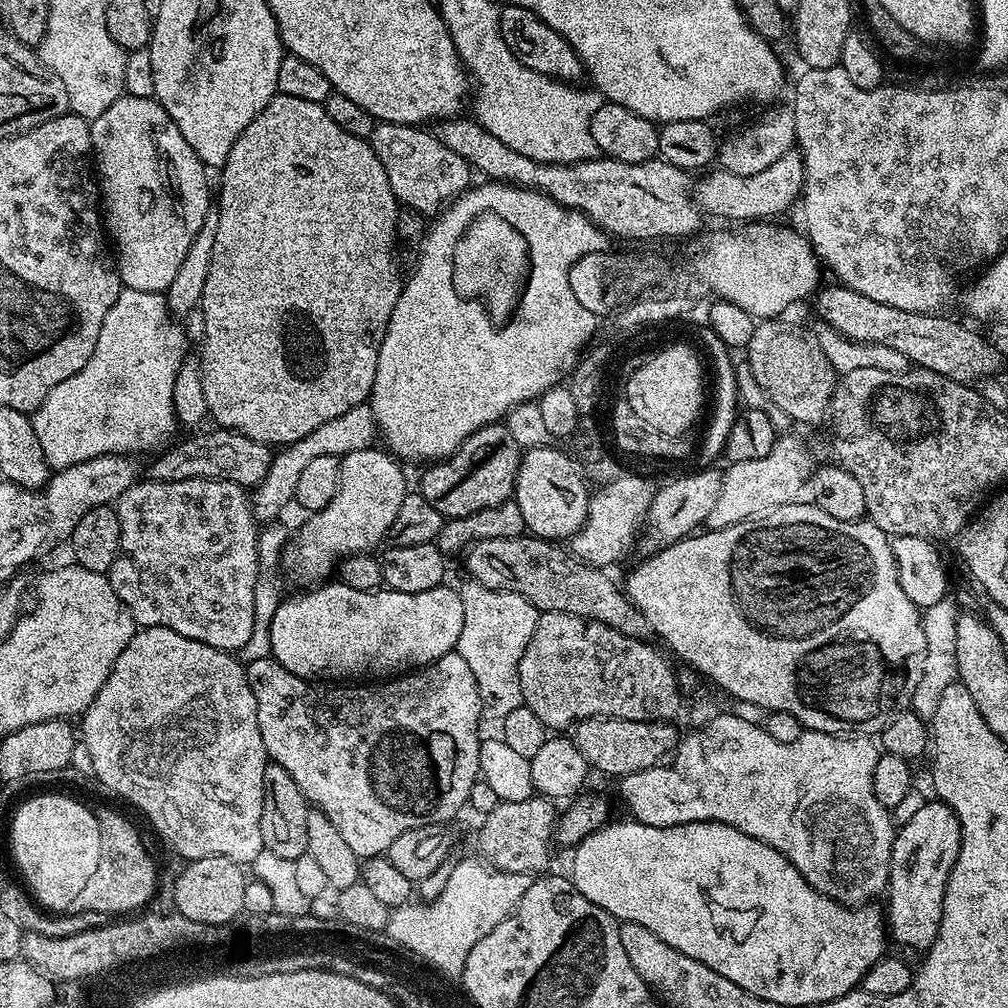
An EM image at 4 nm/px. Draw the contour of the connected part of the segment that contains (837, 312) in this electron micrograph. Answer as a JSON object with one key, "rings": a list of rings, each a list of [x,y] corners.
{"rings":[[[843,286],[821,287],[815,293],[816,312],[823,323],[857,344],[881,344],[898,350],[906,357],[909,365],[934,370],[949,376],[959,384],[975,385],[975,380],[988,382],[1004,368],[1004,356],[984,336],[979,336],[972,328],[951,320],[945,314],[907,312],[898,306],[886,306],[886,302],[874,302],[866,294],[858,294]]]}

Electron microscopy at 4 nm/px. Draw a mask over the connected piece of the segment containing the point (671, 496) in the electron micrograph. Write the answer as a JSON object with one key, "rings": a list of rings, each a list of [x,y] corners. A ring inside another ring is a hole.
{"rings":[[[704,466],[699,470],[701,472],[696,472],[693,476],[680,476],[655,489],[652,505],[648,507],[646,531],[642,536],[645,553],[659,552],[662,548],[676,544],[684,537],[693,535],[707,521],[710,510],[718,502],[718,494],[722,494],[724,477],[721,469],[716,466]]]}

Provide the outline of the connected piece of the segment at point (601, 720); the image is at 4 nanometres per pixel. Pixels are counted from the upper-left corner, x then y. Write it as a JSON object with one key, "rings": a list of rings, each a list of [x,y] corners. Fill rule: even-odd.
{"rings":[[[592,716],[571,729],[570,739],[593,773],[623,778],[661,763],[678,743],[676,726],[662,720],[609,720],[607,716]]]}

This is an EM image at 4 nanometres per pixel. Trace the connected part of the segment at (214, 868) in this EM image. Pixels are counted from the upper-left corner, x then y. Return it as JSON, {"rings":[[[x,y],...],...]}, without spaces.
{"rings":[[[211,856],[187,861],[182,874],[174,878],[172,900],[175,911],[203,924],[232,924],[244,912],[242,894],[246,883],[245,869],[230,858]]]}

